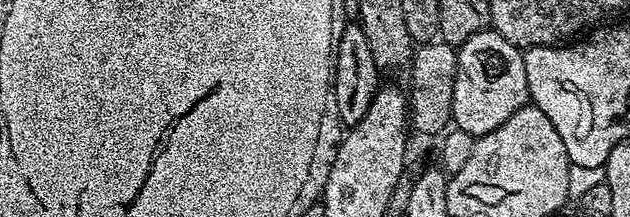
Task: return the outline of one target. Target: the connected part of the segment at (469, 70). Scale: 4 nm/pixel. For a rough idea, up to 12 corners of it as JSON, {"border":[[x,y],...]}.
{"border":[[488,28],[455,55],[454,129],[528,105],[523,51]]}

